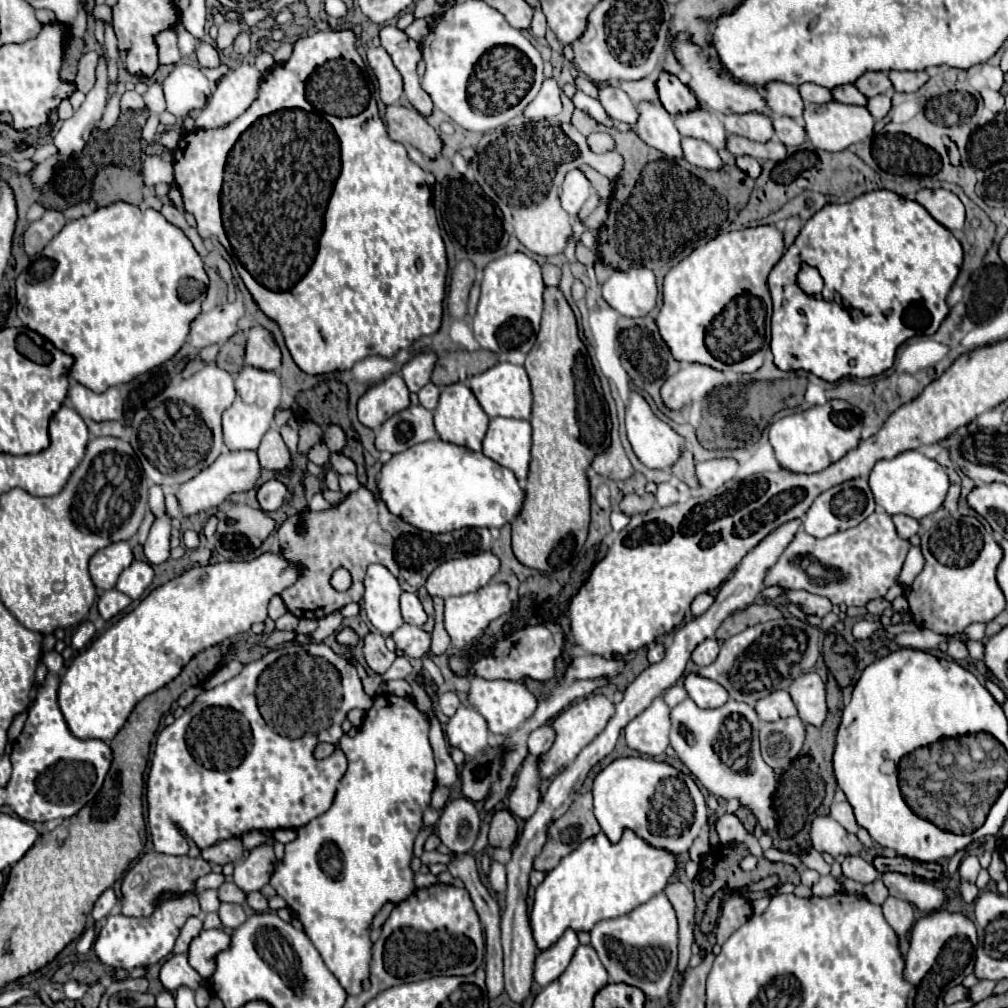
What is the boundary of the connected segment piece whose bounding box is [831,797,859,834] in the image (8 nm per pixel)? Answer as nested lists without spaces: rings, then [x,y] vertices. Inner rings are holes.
[[[834,797],[831,805],[831,816],[833,816],[833,818],[839,822],[839,824],[843,824],[843,828],[847,828],[849,832],[857,834],[857,830],[859,830],[859,824],[855,822],[853,808],[851,808],[851,804],[849,804],[847,800],[835,800]]]

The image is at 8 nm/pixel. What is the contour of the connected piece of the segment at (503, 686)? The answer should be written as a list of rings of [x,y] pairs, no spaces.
[[[469,678],[469,682],[471,682],[471,692],[469,692],[471,706],[479,714],[483,714],[483,718],[489,724],[489,730],[497,736],[503,736],[503,734],[517,730],[537,710],[537,698],[527,690],[527,686],[523,682],[483,680],[483,678]]]

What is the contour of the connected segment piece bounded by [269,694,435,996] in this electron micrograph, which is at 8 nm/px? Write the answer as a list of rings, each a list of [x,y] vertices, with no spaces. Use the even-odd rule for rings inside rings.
[[[377,694],[373,698],[373,706],[367,710],[365,714],[365,720],[363,720],[363,726],[355,732],[355,736],[349,736],[345,734],[339,742],[339,748],[345,752],[347,756],[347,772],[343,774],[341,782],[339,782],[339,788],[337,788],[337,794],[335,794],[335,800],[331,804],[331,808],[327,812],[323,812],[321,816],[317,816],[315,820],[307,822],[303,828],[297,828],[297,838],[289,844],[285,844],[285,856],[281,860],[279,866],[275,866],[271,878],[269,878],[269,884],[277,890],[279,896],[285,898],[287,906],[291,908],[291,912],[297,914],[299,922],[303,924],[303,930],[305,934],[311,938],[311,942],[315,944],[315,948],[319,950],[319,954],[323,956],[327,968],[335,974],[335,978],[341,982],[341,986],[345,988],[347,994],[359,994],[363,988],[363,980],[369,978],[369,964],[371,964],[371,948],[373,948],[373,942],[369,938],[371,934],[371,922],[375,918],[375,914],[381,910],[381,906],[385,902],[399,902],[399,900],[405,900],[413,890],[413,870],[411,870],[411,858],[413,858],[413,840],[415,836],[419,834],[419,830],[423,828],[423,810],[429,806],[431,802],[431,792],[435,788],[435,760],[433,760],[433,750],[431,750],[431,744],[429,744],[429,718],[427,714],[423,714],[415,702],[411,698],[399,698],[395,694]]]

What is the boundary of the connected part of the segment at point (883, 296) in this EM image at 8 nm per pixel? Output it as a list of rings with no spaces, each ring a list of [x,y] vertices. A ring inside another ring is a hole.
[[[889,190],[867,192],[845,204],[825,204],[811,216],[795,242],[769,274],[773,298],[771,316],[771,352],[779,370],[807,370],[815,376],[837,382],[845,376],[869,378],[893,366],[899,344],[913,336],[931,336],[949,314],[945,304],[963,262],[959,240],[941,226],[919,202],[907,200]],[[801,264],[817,268],[825,280],[823,300],[809,298],[801,292],[795,276]]]

